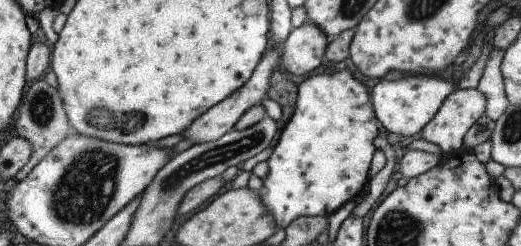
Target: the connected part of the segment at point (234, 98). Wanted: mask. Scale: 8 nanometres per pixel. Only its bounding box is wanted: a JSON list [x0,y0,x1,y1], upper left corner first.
[181,43,280,143]

